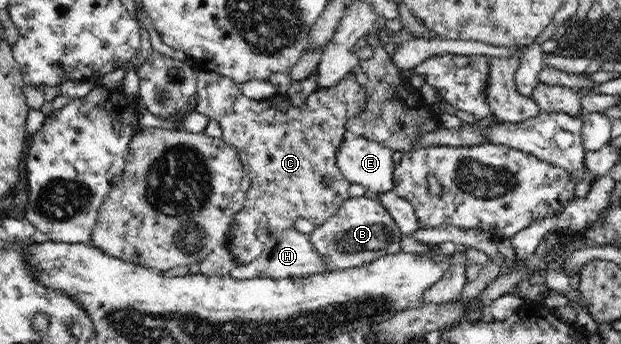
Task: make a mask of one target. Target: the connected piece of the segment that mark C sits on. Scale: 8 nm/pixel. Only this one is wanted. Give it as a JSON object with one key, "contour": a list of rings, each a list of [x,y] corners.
{"contour":[[[203,70],[196,71],[196,75],[196,111],[207,116],[209,121],[217,122],[221,126],[222,141],[227,142],[228,146],[236,146],[247,156],[245,169],[251,184],[246,191],[243,209],[234,215],[225,244],[237,263],[247,264],[257,259],[264,244],[283,230],[293,228],[297,219],[309,220],[317,228],[336,216],[340,207],[350,198],[349,187],[352,184],[343,177],[336,161],[345,137],[349,136],[345,124],[349,119],[357,117],[367,105],[366,89],[357,82],[356,73],[349,72],[333,88],[318,90],[309,95],[305,106],[295,108],[290,104],[287,111],[279,111],[282,98],[279,94],[264,101],[254,101],[243,96],[239,85],[229,77]]]}

